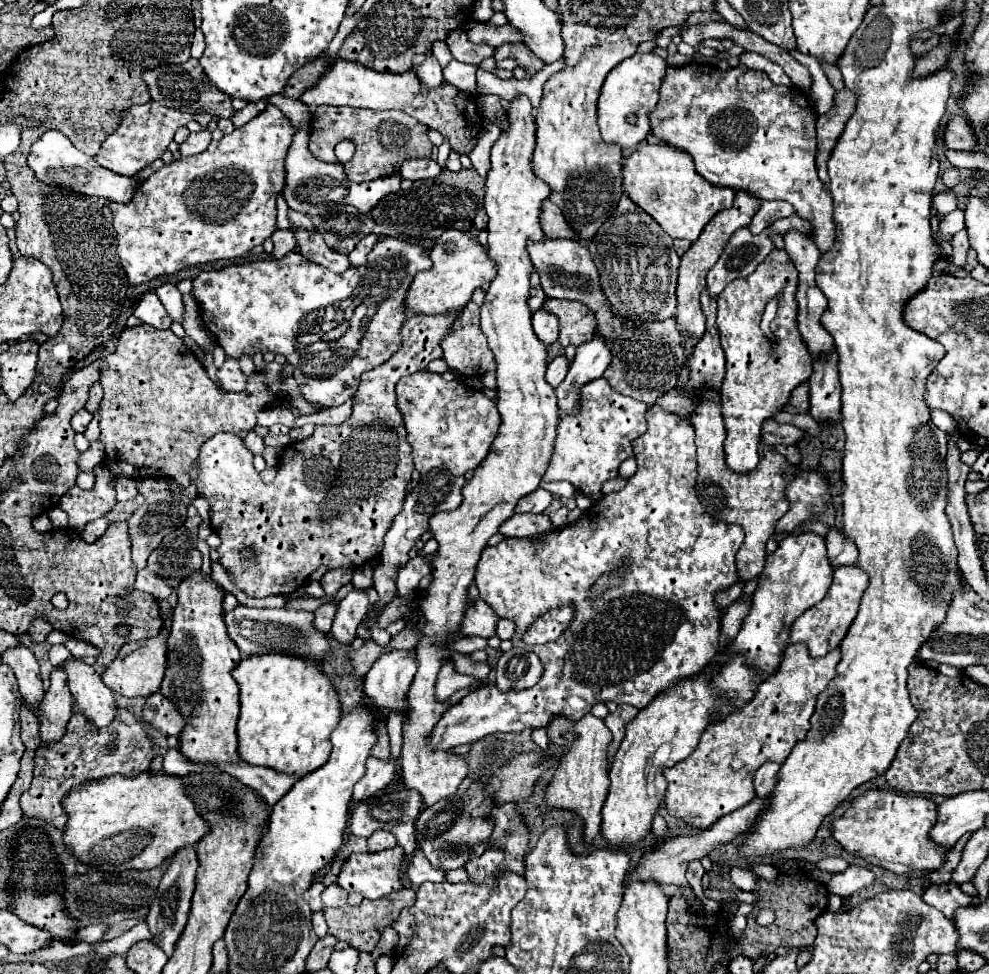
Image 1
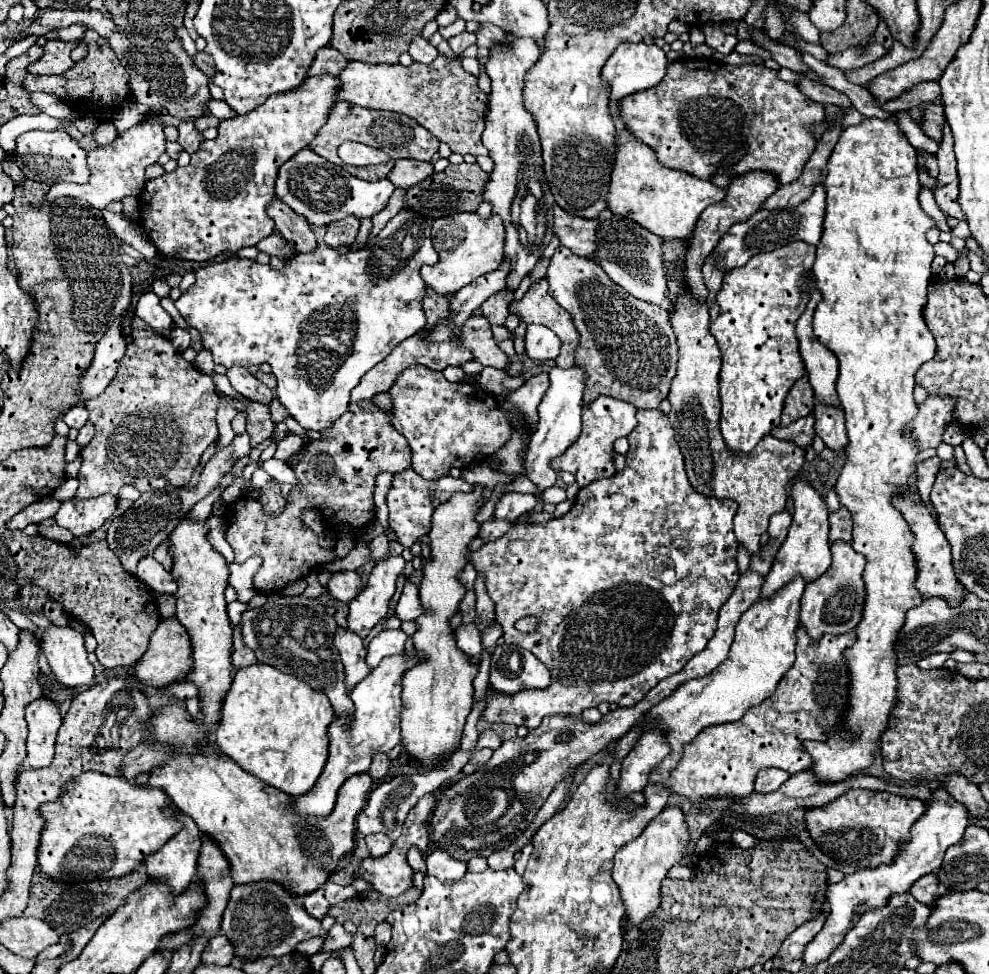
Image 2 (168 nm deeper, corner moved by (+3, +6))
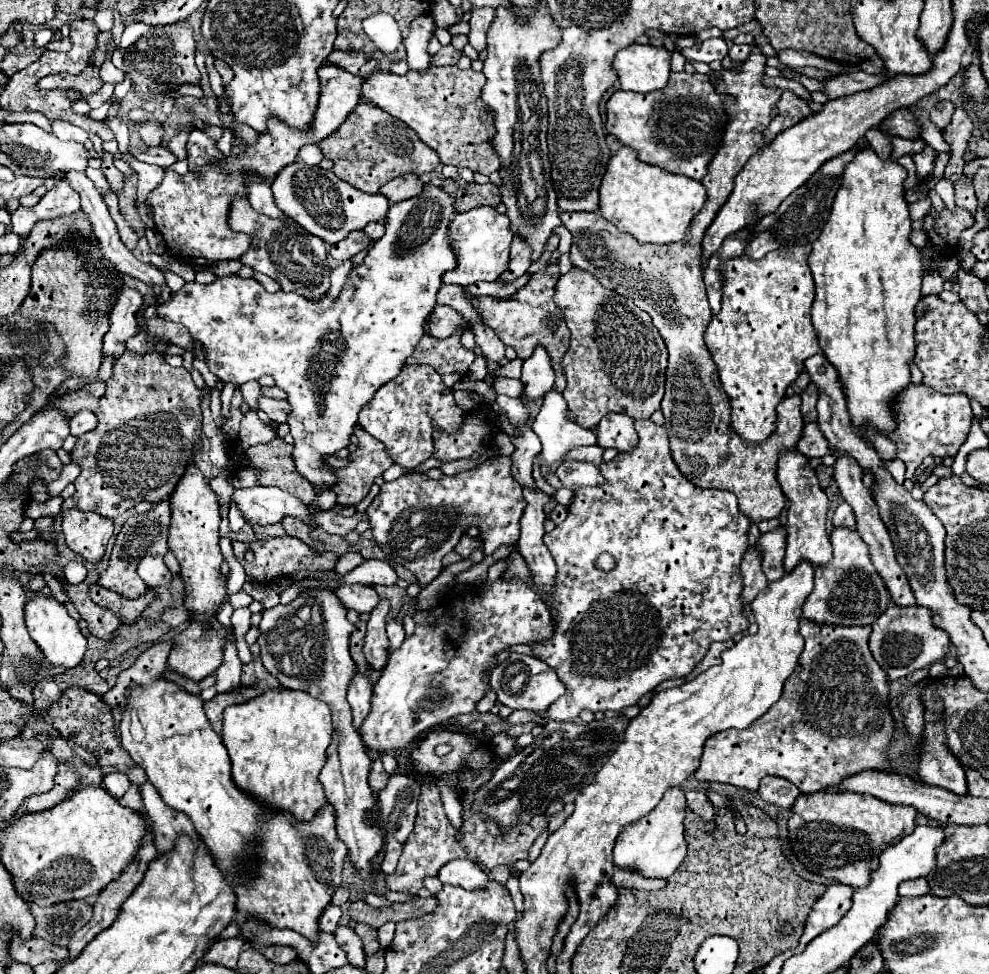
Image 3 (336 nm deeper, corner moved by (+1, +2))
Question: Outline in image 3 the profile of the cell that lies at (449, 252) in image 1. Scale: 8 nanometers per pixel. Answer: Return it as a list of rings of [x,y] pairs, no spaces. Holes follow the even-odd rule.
[[[479,207],[467,213],[455,213],[449,223],[449,239],[455,249],[457,267],[443,273],[443,283],[447,285],[471,285],[475,281],[497,281],[509,263],[509,245],[513,233],[509,231],[509,219],[497,213],[493,207]]]

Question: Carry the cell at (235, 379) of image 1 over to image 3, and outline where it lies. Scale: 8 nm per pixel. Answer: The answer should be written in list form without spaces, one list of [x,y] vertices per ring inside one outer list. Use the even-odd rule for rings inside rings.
[[[261,395],[257,399],[259,403],[259,409],[265,411],[265,415],[275,421],[275,423],[285,423],[287,421],[287,413],[289,413],[289,405],[287,401],[277,401],[277,399],[269,399],[265,395]]]

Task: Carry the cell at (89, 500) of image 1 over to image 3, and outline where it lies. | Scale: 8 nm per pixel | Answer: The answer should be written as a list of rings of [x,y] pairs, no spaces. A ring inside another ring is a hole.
[[[65,509],[61,529],[67,545],[87,561],[99,561],[105,555],[109,537],[113,535],[113,521],[95,511]]]

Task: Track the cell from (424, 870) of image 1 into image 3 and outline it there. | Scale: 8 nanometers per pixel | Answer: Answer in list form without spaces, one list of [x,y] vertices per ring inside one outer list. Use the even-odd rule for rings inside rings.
[[[457,859],[449,861],[439,869],[439,881],[447,885],[457,885],[463,889],[479,889],[487,885],[487,873],[481,871],[473,861],[469,859]]]

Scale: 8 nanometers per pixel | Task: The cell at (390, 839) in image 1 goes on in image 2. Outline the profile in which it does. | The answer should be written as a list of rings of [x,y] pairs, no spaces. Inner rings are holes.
[[[385,833],[367,835],[365,841],[367,841],[367,847],[369,847],[369,851],[371,851],[373,857],[383,857],[383,855],[387,855],[389,849],[391,849],[391,845],[393,845],[393,841],[391,841]]]

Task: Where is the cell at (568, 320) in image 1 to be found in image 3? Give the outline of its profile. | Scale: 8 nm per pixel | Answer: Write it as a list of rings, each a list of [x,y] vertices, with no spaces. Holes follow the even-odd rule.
[[[549,265],[541,271],[537,271],[535,275],[531,275],[529,283],[525,287],[521,287],[513,297],[507,297],[507,299],[477,297],[475,309],[481,309],[483,323],[487,327],[491,327],[505,345],[511,345],[517,351],[517,357],[527,359],[533,353],[533,347],[537,343],[541,343],[551,353],[551,359],[555,363],[555,375],[557,375],[555,389],[563,391],[565,389],[565,375],[563,375],[561,359],[563,359],[565,351],[569,349],[571,333],[565,325],[563,313],[553,305],[553,293],[555,293],[555,283],[557,283],[559,275],[561,275],[559,267]]]

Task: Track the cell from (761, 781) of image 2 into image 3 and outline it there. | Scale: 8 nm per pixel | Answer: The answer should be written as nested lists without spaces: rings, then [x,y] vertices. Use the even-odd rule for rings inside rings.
[[[769,775],[769,777],[761,779],[759,795],[765,803],[773,803],[777,807],[793,807],[795,799],[801,795],[801,791],[787,779]]]

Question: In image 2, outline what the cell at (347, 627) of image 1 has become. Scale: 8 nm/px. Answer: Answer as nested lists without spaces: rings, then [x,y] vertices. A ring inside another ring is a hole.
[[[341,627],[335,635],[335,647],[339,649],[341,661],[345,667],[347,689],[353,689],[353,685],[357,685],[357,681],[363,681],[371,673],[369,665],[365,665],[367,649],[355,633],[351,633],[349,629],[341,629]]]

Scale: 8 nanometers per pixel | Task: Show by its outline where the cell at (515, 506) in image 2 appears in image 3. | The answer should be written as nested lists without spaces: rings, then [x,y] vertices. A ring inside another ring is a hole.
[[[497,457],[497,459],[487,459],[479,467],[457,473],[453,477],[431,479],[427,475],[401,475],[391,483],[383,483],[379,495],[367,507],[367,517],[379,547],[387,555],[391,555],[397,563],[401,563],[405,569],[409,569],[421,585],[429,585],[441,573],[441,559],[449,551],[453,551],[453,547],[459,543],[461,535],[469,527],[479,529],[485,541],[485,549],[483,549],[485,557],[491,557],[493,551],[499,549],[501,545],[515,545],[519,541],[519,517],[523,515],[525,505],[527,503],[523,497],[523,489],[511,477],[511,459]]]

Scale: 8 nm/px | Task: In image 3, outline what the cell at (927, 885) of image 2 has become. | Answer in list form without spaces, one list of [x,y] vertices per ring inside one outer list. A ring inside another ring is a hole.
[[[913,879],[913,881],[905,881],[903,885],[899,885],[899,897],[919,897],[929,893],[929,883],[927,879]]]

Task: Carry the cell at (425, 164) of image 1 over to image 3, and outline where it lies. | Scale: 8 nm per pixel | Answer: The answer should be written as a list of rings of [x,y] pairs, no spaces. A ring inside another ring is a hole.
[[[405,173],[405,175],[399,175],[395,177],[395,181],[387,181],[379,191],[391,201],[391,203],[397,203],[397,201],[403,201],[403,199],[411,199],[411,197],[417,197],[421,195],[423,191],[423,181],[413,175],[413,173]]]

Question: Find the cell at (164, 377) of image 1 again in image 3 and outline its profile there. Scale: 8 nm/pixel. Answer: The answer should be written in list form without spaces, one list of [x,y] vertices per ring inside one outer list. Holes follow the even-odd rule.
[[[125,351],[113,365],[113,375],[107,379],[105,395],[99,399],[97,427],[77,439],[71,451],[73,461],[81,467],[81,475],[75,479],[75,493],[63,501],[63,509],[97,511],[103,517],[117,517],[123,511],[135,507],[139,501],[159,503],[169,499],[181,481],[191,459],[201,457],[201,433],[203,413],[201,401],[207,391],[199,389],[185,367],[171,367],[165,363],[165,355],[159,351],[133,353]]]

